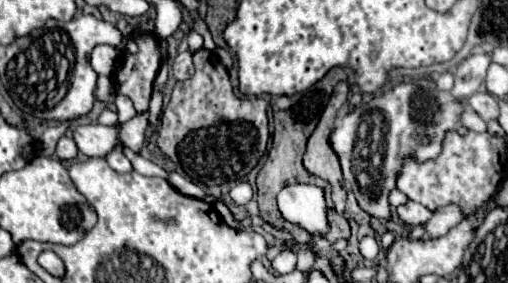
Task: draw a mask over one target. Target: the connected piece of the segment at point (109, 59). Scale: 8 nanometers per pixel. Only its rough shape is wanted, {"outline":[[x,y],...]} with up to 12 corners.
{"outline":[[99,45],[91,53],[97,75],[115,71],[117,49]]}

